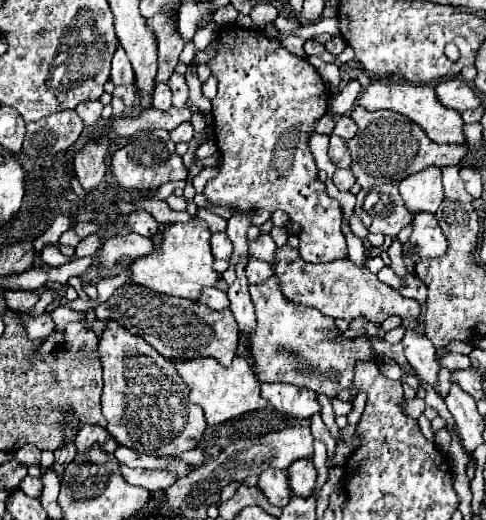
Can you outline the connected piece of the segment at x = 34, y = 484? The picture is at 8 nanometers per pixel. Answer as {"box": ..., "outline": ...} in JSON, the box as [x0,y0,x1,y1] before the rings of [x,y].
{"box":[20,476,40,496],"outline":[[[26,476],[22,482],[20,482],[20,490],[28,496],[40,496],[40,478],[32,478],[32,476]]]}

